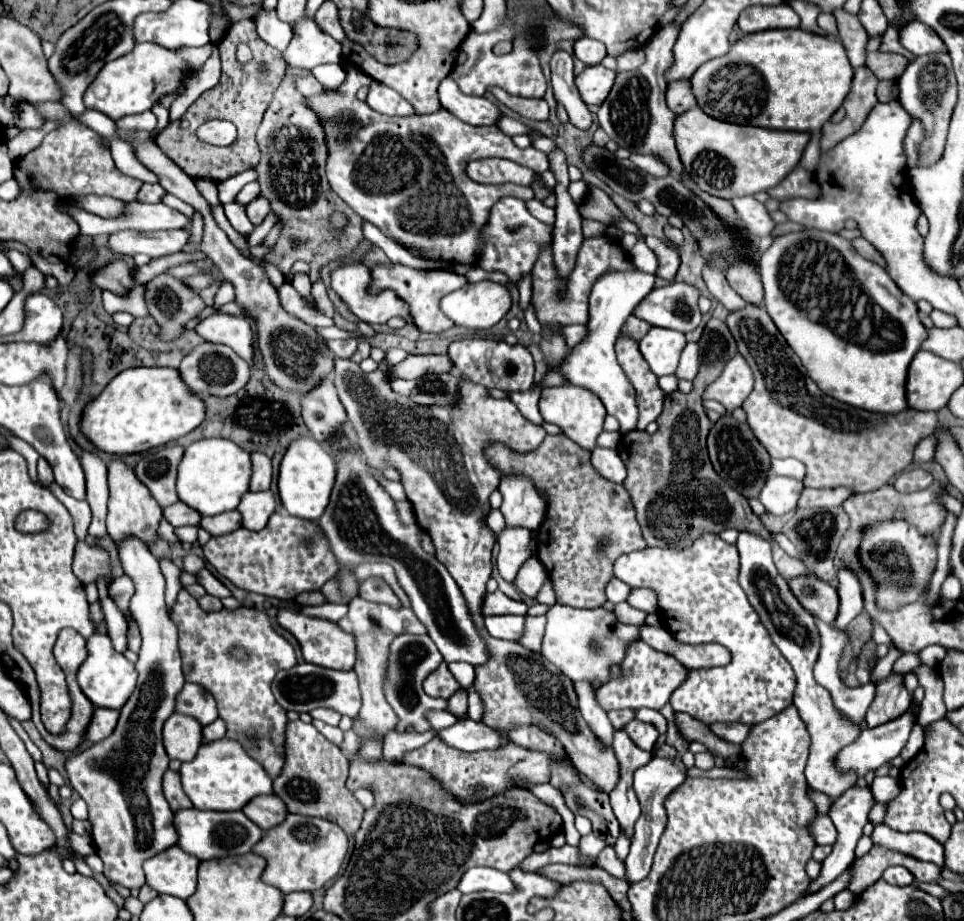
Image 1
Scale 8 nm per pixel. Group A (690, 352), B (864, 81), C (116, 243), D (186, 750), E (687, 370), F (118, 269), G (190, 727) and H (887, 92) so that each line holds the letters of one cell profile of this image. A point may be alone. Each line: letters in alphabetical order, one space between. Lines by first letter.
A E
B
C
D G
F
H

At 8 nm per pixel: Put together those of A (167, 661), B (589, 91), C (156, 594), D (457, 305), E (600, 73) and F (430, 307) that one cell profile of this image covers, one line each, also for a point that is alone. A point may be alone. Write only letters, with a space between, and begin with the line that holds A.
A C
B E
D
F

